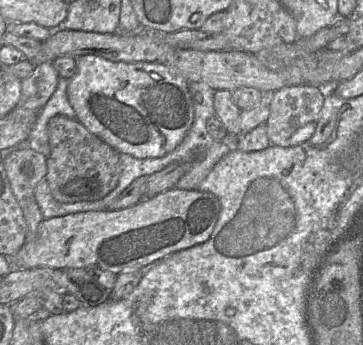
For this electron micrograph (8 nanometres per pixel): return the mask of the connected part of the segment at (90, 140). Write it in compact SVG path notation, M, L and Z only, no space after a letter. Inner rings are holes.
M54 116L47 124L47 134L50 154L45 179L58 202L96 201L116 187L121 172L119 152L90 133L77 119Z

